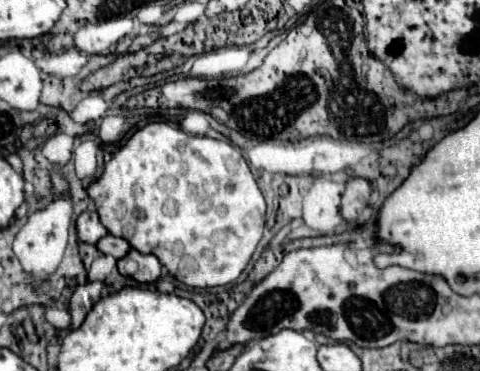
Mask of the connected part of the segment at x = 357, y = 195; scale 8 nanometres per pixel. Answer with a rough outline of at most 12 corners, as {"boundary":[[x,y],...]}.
{"boundary":[[351,178],[341,196],[341,216],[357,218],[367,206],[371,186]]}

